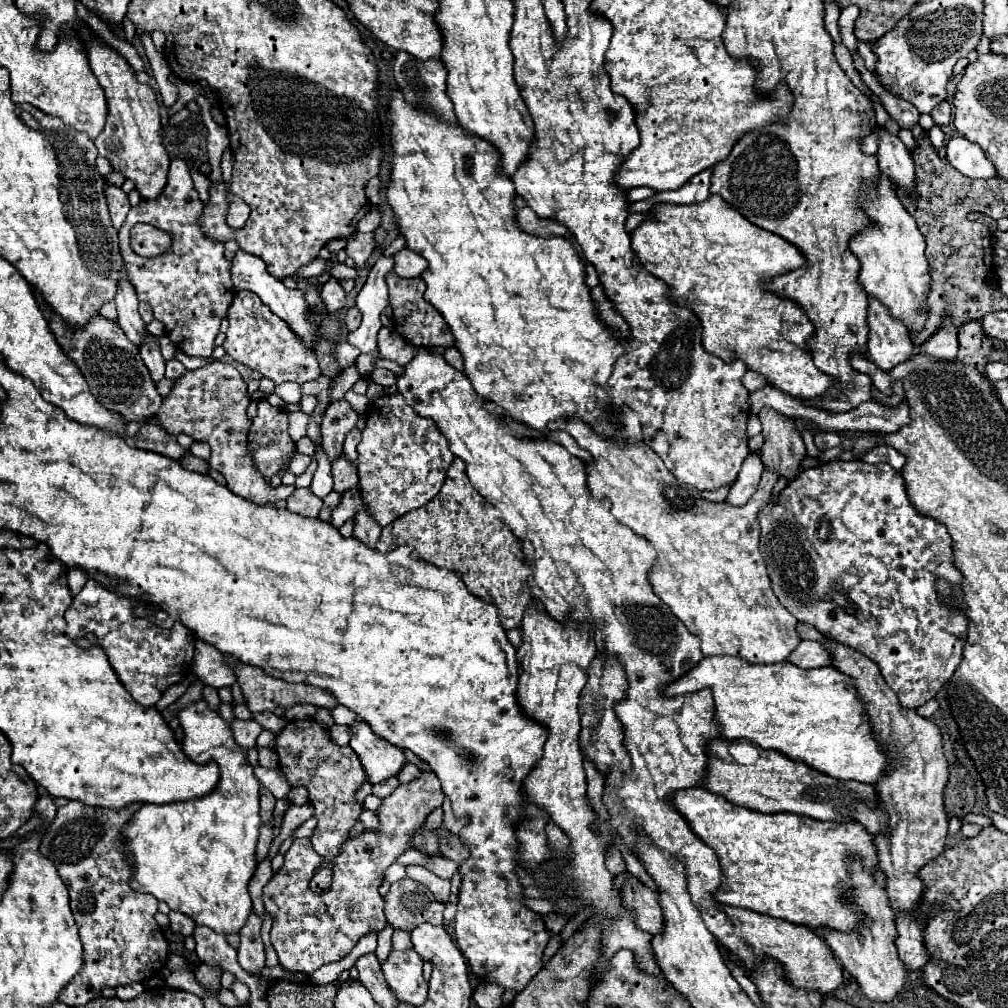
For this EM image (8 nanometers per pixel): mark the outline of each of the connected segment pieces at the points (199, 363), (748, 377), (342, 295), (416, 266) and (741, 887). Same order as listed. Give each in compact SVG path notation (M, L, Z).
M178 349L175 353L175 358L182 362L187 370L195 370L201 368L209 362L209 360L206 358L188 356Z
M748 370L748 372L744 374L744 386L746 386L748 392L754 392L754 390L766 386L766 378L760 376L760 374L756 374L756 372L750 372L750 370Z
M330 278L328 284L324 284L324 290L322 290L322 300L326 304L326 310L330 314L338 312L344 308L344 302L346 302L346 292L340 288L338 280L336 278Z
M402 248L400 252L394 254L394 272L402 278L414 278L420 276L420 272L426 270L426 260L418 256L416 252Z
M688 788L682 792L674 792L670 804L678 808L678 812L688 820L692 832L708 844L720 860L722 866L722 884L714 894L714 898L722 904L750 908L752 912L766 914L772 918L782 918L792 924L802 926L824 926L834 930L854 930L862 918L858 908L844 904L842 894L850 888L848 858L860 856L866 868L874 868L878 864L878 852L872 836L860 824L838 824L838 822L822 822L802 814L778 812L778 814L762 814L750 808L736 806L722 796L706 792L704 788Z

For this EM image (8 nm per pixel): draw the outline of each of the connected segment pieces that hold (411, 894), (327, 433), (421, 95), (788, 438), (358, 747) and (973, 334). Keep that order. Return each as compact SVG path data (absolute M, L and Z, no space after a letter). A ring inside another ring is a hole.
M410 878L392 884L384 902L384 914L388 918L388 924L396 930L412 932L418 924L424 922L442 924L444 904L436 902L426 886Z
M334 400L324 414L322 420L322 446L330 460L336 460L342 452L342 444L346 434L356 426L358 412L344 400Z
M396 52L394 80L406 100L418 106L430 106L438 118L456 122L454 106L446 96L446 74L444 64L436 58L422 62L408 52Z
M764 408L758 416L764 436L764 446L760 450L764 468L778 472L778 476L784 476L788 482L796 480L800 474L800 460L806 456L806 446L794 422L770 408Z
M356 722L352 726L352 732L354 734L350 740L350 748L358 754L370 784L378 784L382 780L388 780L390 776L398 776L398 772L406 764L404 752L400 748L372 734L368 724L364 722ZM354 728L360 730L354 732Z
M972 320L972 322L962 324L962 328L958 332L958 344L960 344L958 358L964 364L970 364L970 366L978 368L980 372L984 372L988 354L994 348L992 348L992 342L984 336L978 320Z

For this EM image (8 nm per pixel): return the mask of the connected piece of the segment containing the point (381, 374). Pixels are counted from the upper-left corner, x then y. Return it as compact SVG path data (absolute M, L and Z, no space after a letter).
M376 368L372 374L370 374L372 382L388 388L388 386L394 386L396 384L396 376L390 372L390 370L384 370L384 368Z

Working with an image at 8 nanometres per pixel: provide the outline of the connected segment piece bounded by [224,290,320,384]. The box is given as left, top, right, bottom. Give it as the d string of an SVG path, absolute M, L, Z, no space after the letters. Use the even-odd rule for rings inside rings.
M238 290L234 302L228 310L230 328L226 332L224 350L238 362L250 366L252 370L260 372L262 376L274 380L276 384L282 382L310 382L320 376L320 364L312 350L306 350L302 342L294 336L288 324L272 314L272 310L250 290Z

